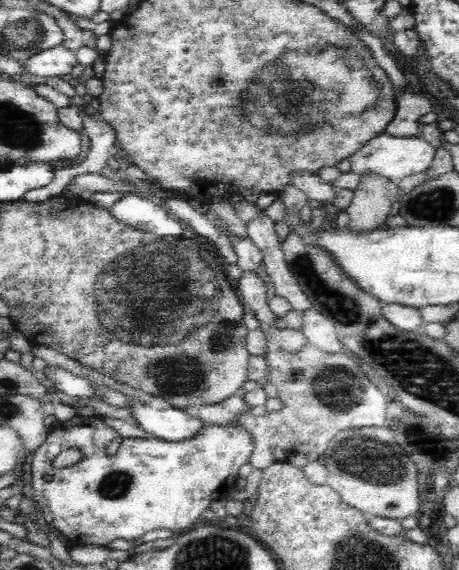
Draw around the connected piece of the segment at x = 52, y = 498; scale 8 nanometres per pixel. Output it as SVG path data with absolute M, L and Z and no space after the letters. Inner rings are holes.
M91 417L90 420L64 422L59 429L48 435L45 443L33 451L32 486L41 515L50 527L65 534L74 545L107 547L115 539L136 540L157 529L171 529L177 534L184 529L192 529L201 513L209 508L213 499L217 499L215 493L221 491L225 481L231 475L238 475L240 468L250 460L254 448L251 434L241 426L207 426L200 436L179 443L147 436L123 438L115 455L106 454L109 443L117 437L116 431L103 425L101 420ZM64 449L81 451L83 459L72 467L53 467L55 457Z

